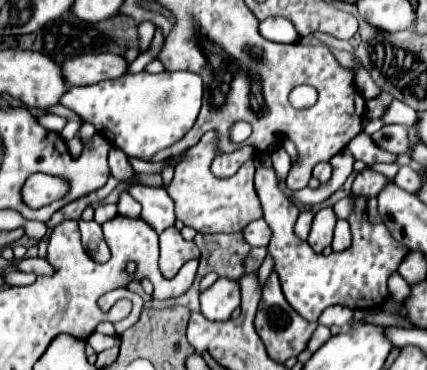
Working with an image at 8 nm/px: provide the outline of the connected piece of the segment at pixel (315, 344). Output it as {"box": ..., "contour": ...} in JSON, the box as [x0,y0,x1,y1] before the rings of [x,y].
{"box":[309,326,331,352],"contour":[[[317,326],[317,332],[311,336],[311,340],[309,340],[309,350],[311,352],[317,352],[327,340],[331,338],[331,334],[329,334],[329,328],[325,328],[325,326]]]}

